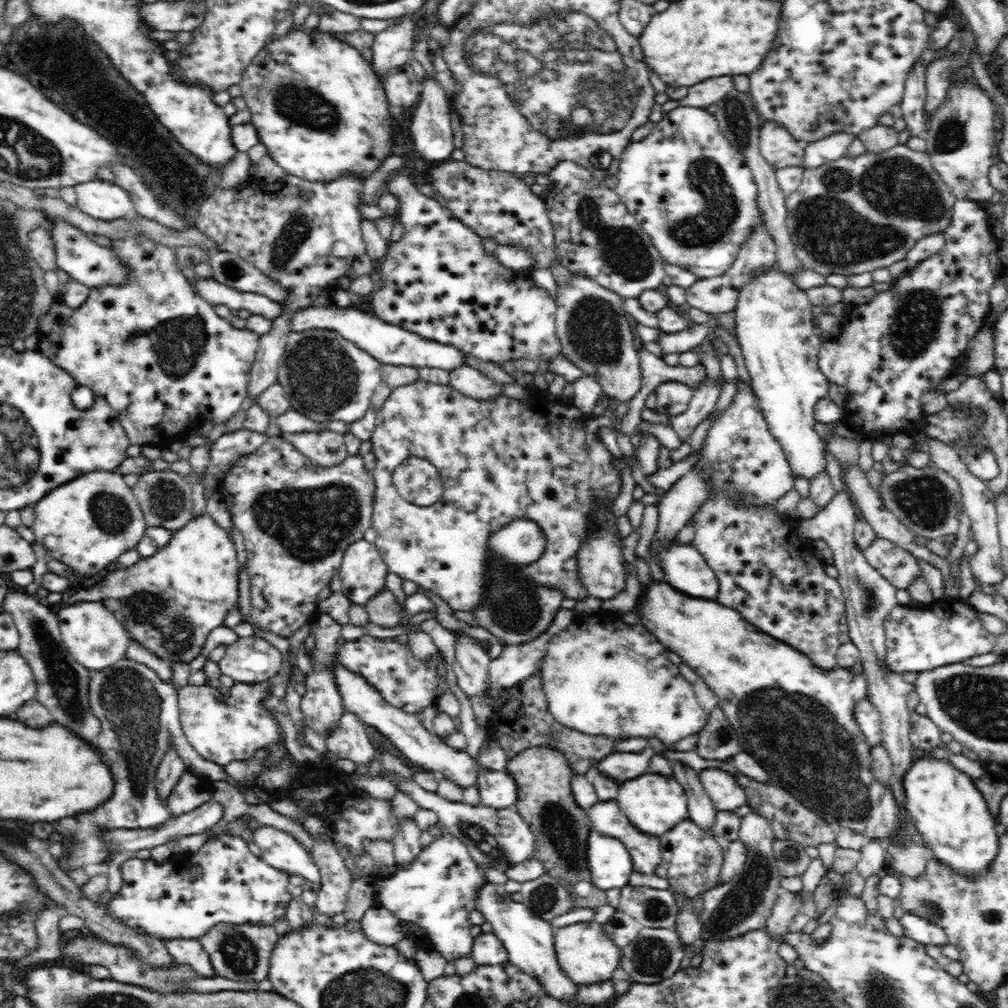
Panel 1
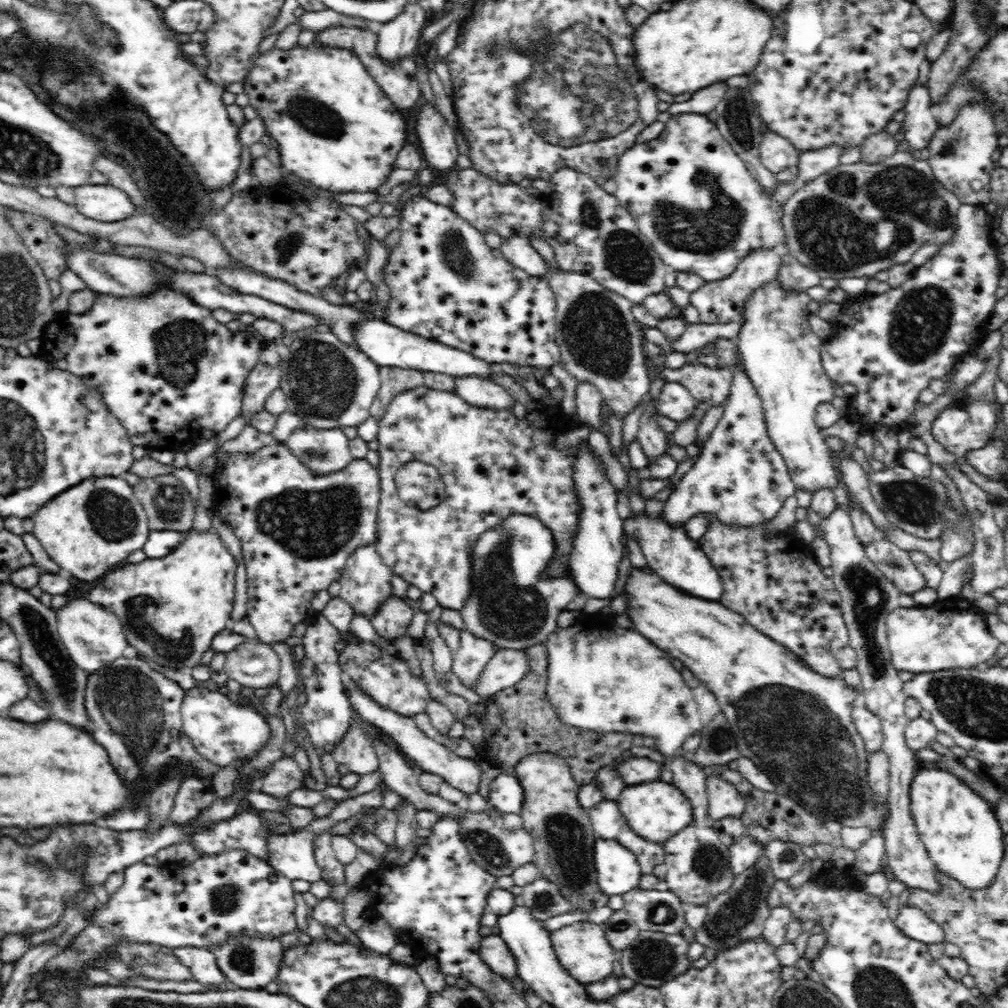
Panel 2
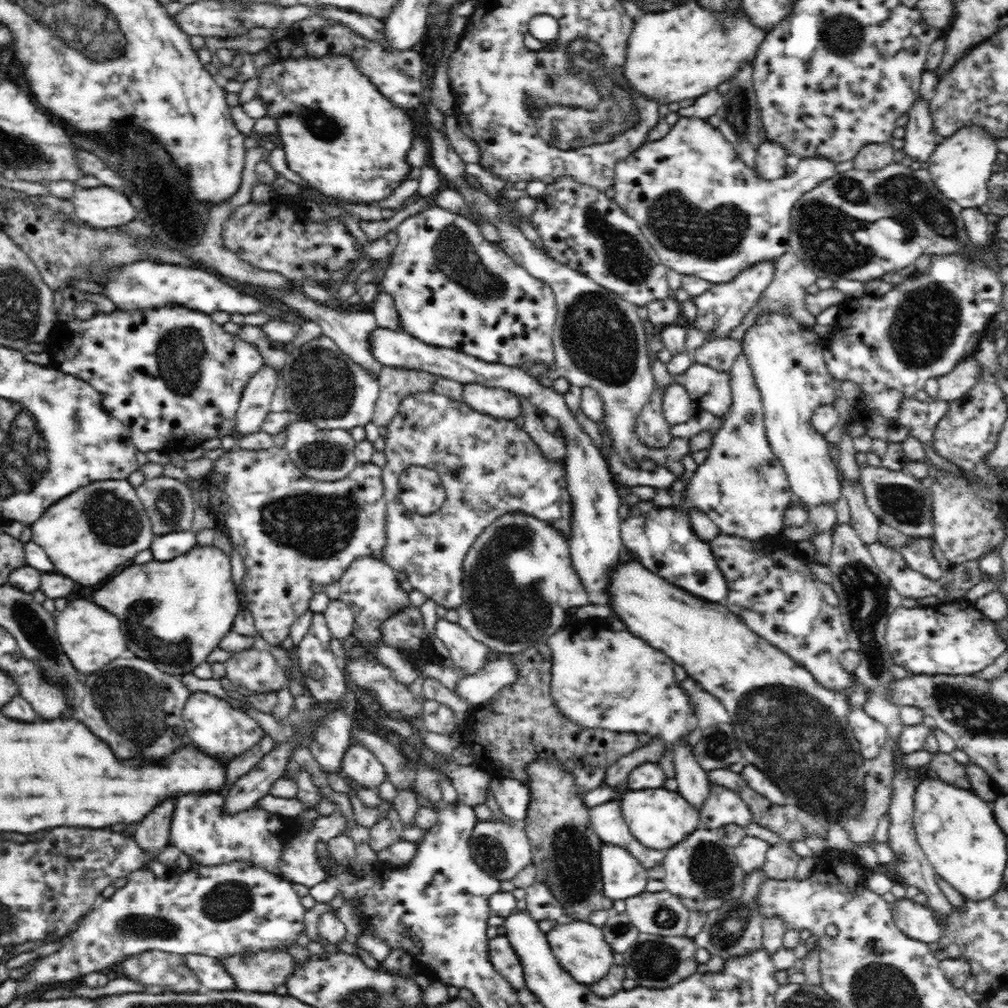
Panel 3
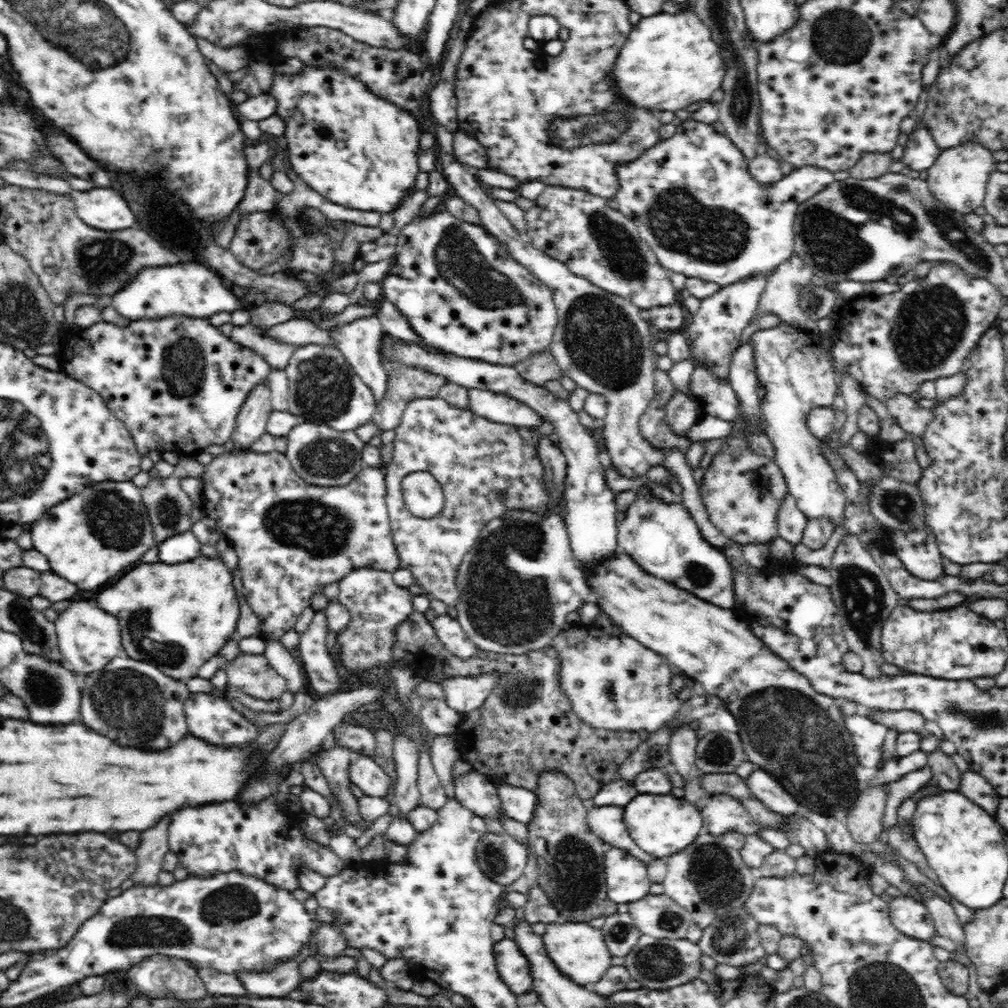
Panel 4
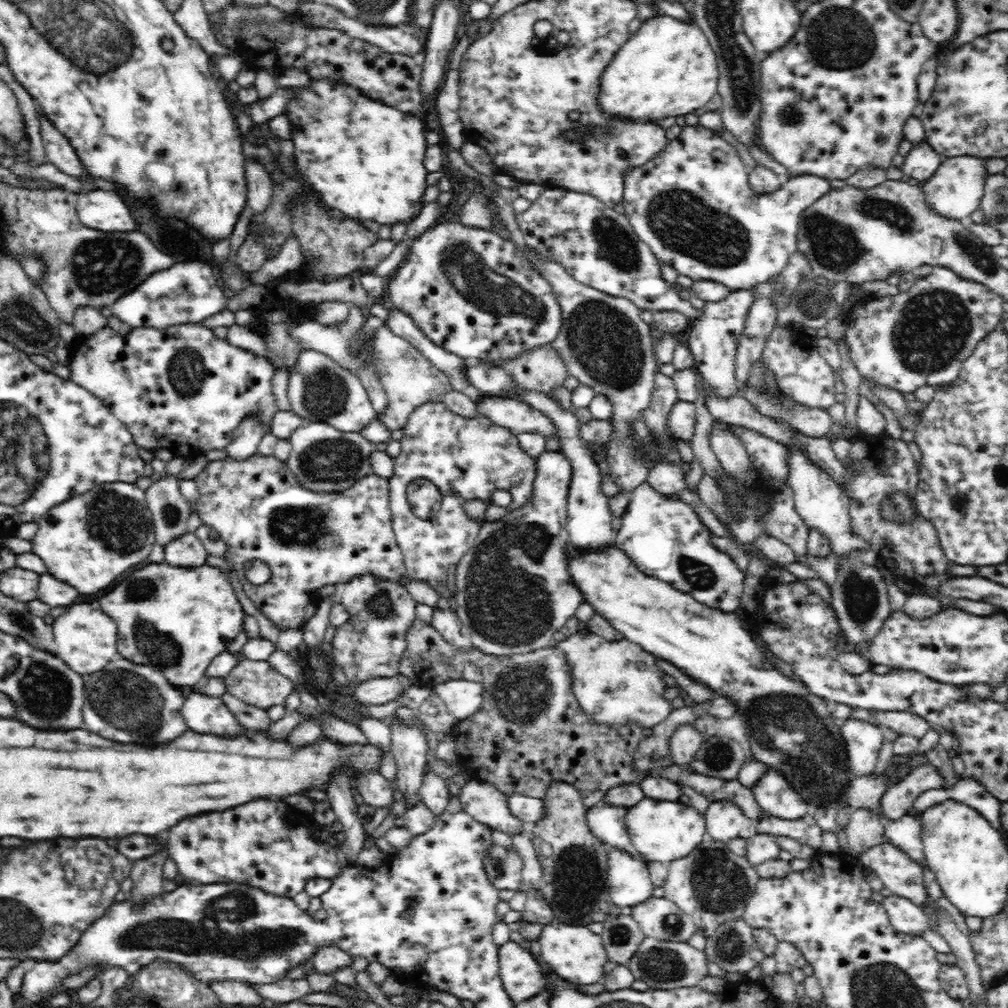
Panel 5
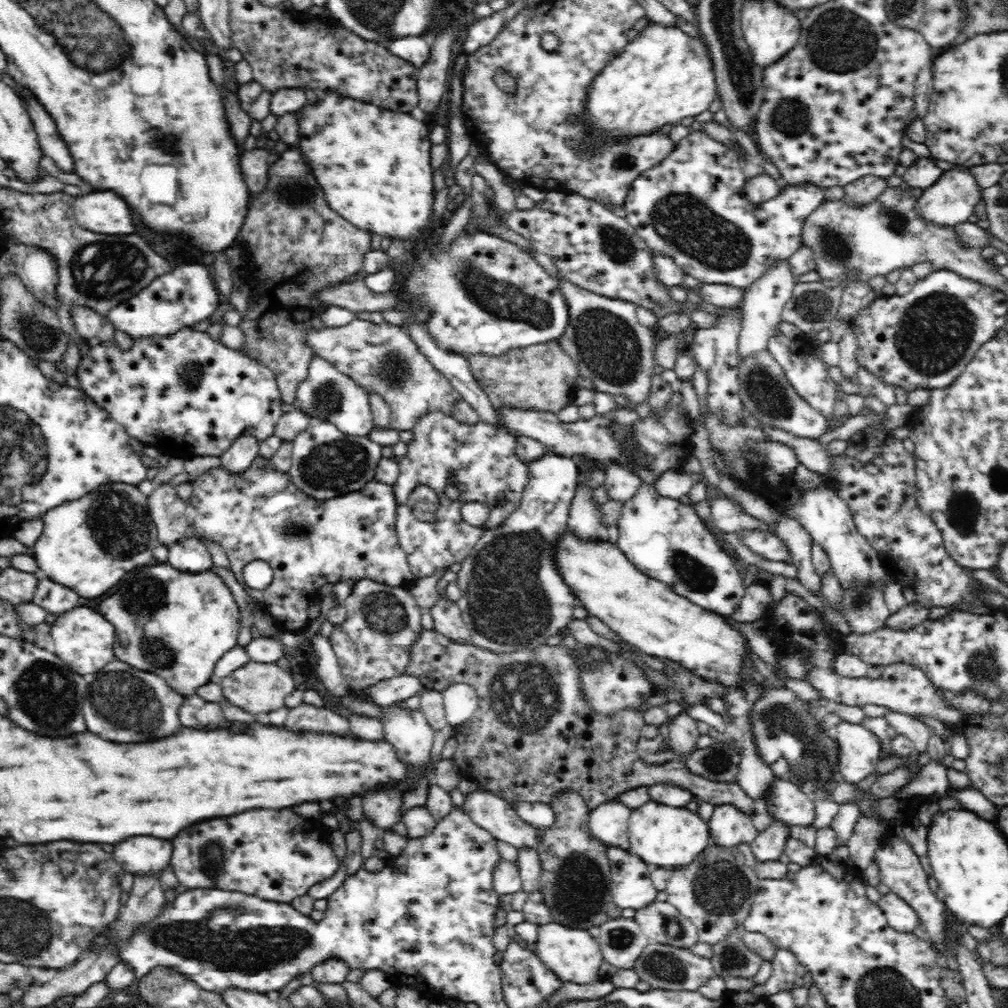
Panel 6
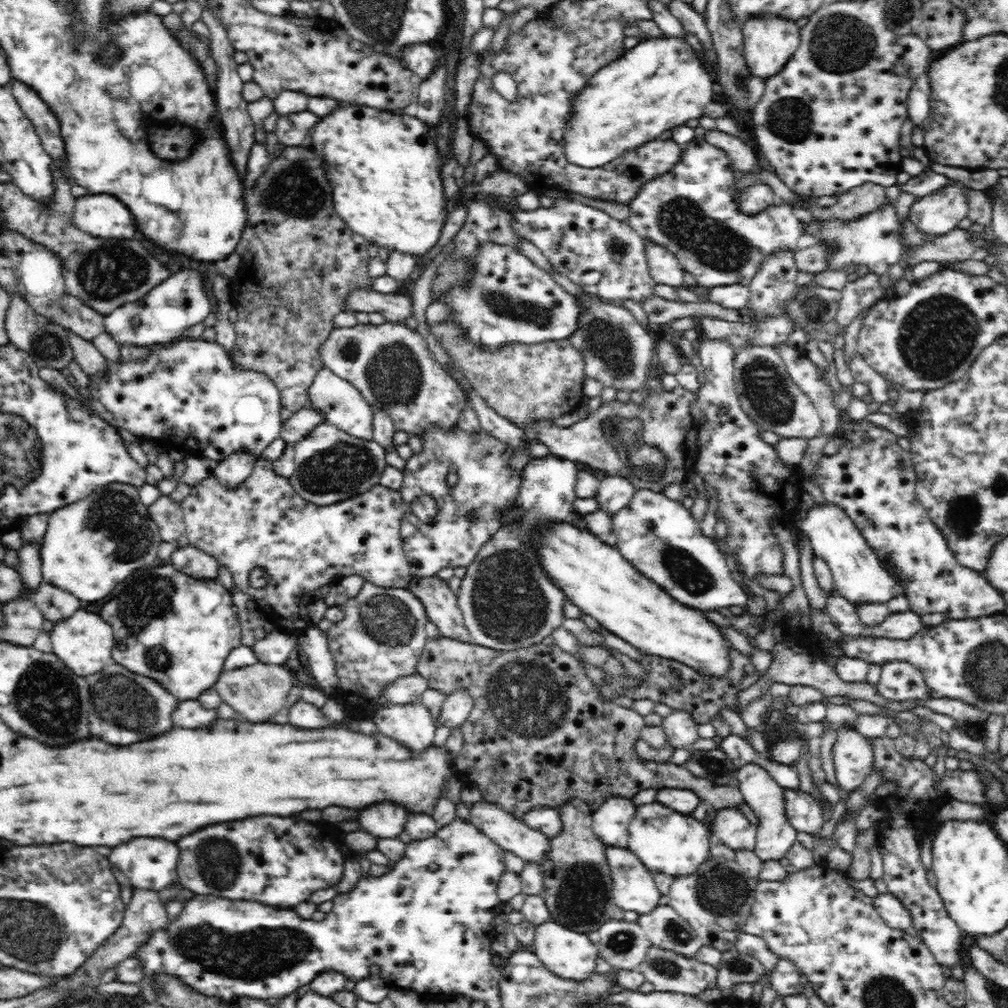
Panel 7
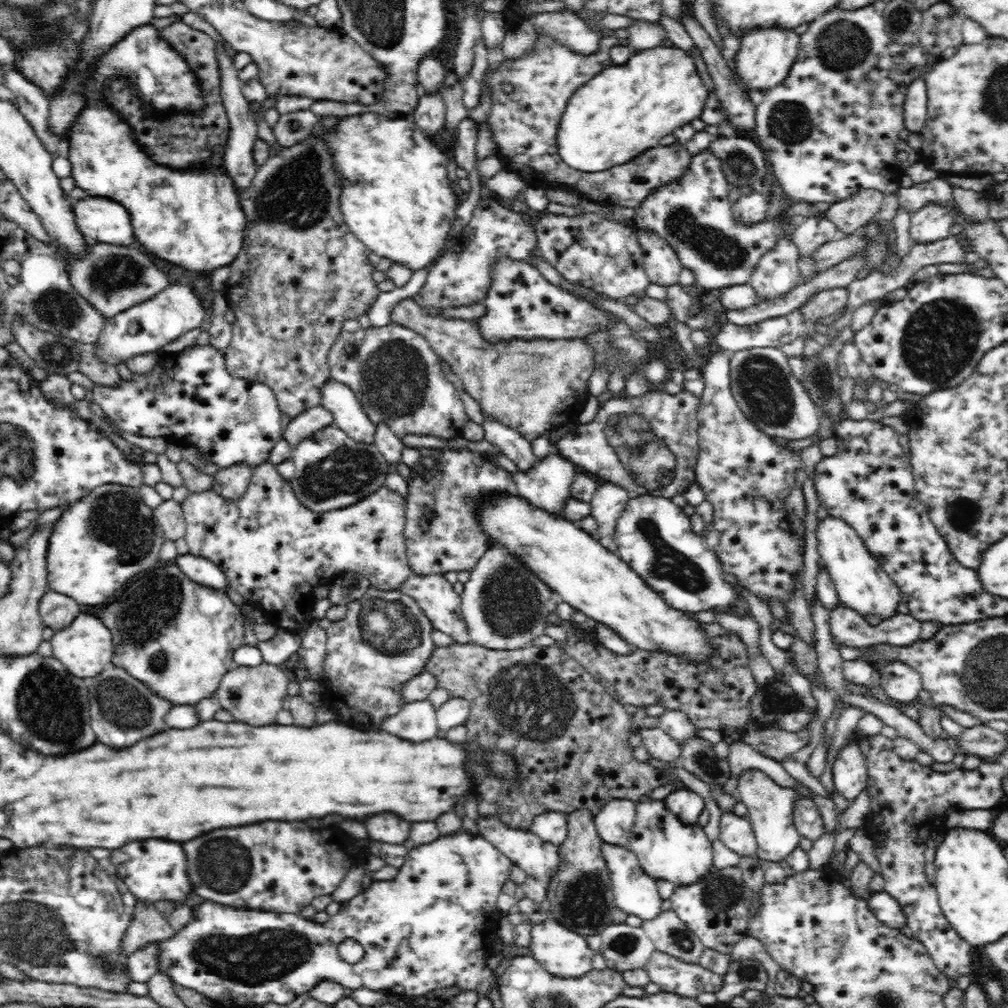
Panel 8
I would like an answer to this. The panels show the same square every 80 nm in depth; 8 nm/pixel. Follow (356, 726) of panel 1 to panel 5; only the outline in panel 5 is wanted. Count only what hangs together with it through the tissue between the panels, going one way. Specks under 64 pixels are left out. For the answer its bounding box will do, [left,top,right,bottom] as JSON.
[354,773,398,810]

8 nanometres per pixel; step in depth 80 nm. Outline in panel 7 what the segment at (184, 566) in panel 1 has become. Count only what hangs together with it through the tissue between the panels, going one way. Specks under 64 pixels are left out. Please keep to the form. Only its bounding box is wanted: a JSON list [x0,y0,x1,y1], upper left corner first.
[100,564,242,702]

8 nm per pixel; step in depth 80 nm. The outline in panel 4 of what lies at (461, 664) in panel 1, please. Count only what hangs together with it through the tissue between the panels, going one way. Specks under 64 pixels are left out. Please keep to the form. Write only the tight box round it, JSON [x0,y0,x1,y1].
[430,614,479,658]

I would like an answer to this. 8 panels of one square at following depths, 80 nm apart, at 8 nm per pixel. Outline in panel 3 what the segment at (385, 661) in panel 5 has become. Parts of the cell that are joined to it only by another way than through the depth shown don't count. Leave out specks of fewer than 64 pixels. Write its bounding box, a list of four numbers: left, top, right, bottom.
[339,555,411,651]

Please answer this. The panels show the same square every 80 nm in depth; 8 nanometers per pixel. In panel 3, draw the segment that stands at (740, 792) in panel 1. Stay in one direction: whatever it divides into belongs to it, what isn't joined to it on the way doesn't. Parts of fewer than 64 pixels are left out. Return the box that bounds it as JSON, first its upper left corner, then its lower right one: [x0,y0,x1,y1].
[699,784,754,830]

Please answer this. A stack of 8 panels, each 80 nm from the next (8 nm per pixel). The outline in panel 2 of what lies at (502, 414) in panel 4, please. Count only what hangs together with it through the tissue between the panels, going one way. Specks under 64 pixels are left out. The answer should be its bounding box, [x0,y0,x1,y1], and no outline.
[455,376,515,410]

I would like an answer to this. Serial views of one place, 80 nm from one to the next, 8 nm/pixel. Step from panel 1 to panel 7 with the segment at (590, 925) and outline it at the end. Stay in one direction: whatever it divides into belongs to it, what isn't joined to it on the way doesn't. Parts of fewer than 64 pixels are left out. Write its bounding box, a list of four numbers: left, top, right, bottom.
[530,920,599,981]

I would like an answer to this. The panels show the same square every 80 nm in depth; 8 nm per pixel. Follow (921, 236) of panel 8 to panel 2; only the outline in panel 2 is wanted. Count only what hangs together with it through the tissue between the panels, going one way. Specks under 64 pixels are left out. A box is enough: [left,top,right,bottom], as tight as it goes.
[928,102,998,206]

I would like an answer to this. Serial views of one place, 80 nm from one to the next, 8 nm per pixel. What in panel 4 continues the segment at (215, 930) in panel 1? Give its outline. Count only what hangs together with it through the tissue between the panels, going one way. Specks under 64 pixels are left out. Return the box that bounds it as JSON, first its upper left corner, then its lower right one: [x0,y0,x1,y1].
[238,960,301,997]

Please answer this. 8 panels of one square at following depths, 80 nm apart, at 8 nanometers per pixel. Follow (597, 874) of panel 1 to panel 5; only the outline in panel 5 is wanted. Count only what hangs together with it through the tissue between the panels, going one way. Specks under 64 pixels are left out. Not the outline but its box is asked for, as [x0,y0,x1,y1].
[606,848,652,906]

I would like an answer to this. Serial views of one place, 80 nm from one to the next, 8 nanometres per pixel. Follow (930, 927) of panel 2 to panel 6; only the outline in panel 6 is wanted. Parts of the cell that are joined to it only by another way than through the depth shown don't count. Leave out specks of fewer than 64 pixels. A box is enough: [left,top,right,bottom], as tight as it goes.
[876,893,918,933]

